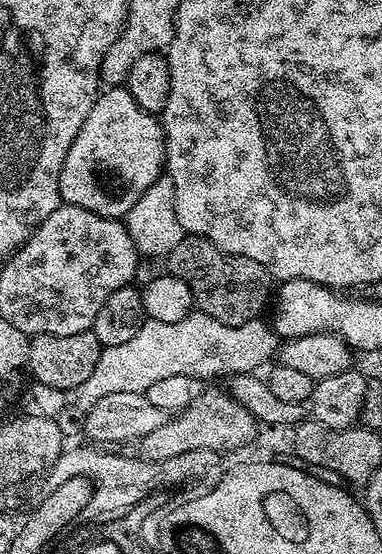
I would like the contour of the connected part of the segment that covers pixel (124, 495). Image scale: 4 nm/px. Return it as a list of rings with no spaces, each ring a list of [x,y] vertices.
[[[95,446],[76,447],[65,450],[63,455],[56,458],[47,472],[48,480],[44,483],[45,492],[58,489],[58,485],[73,480],[74,477],[86,478],[94,484],[94,491],[100,493],[99,499],[104,499],[108,507],[114,507],[118,513],[132,508],[138,502],[145,501],[151,496],[151,491],[159,487],[176,487],[179,483],[203,480],[217,470],[217,452],[191,451],[178,453],[178,457],[170,457],[166,461],[151,462],[143,457],[131,459],[128,455],[115,455],[112,449],[97,449]]]

